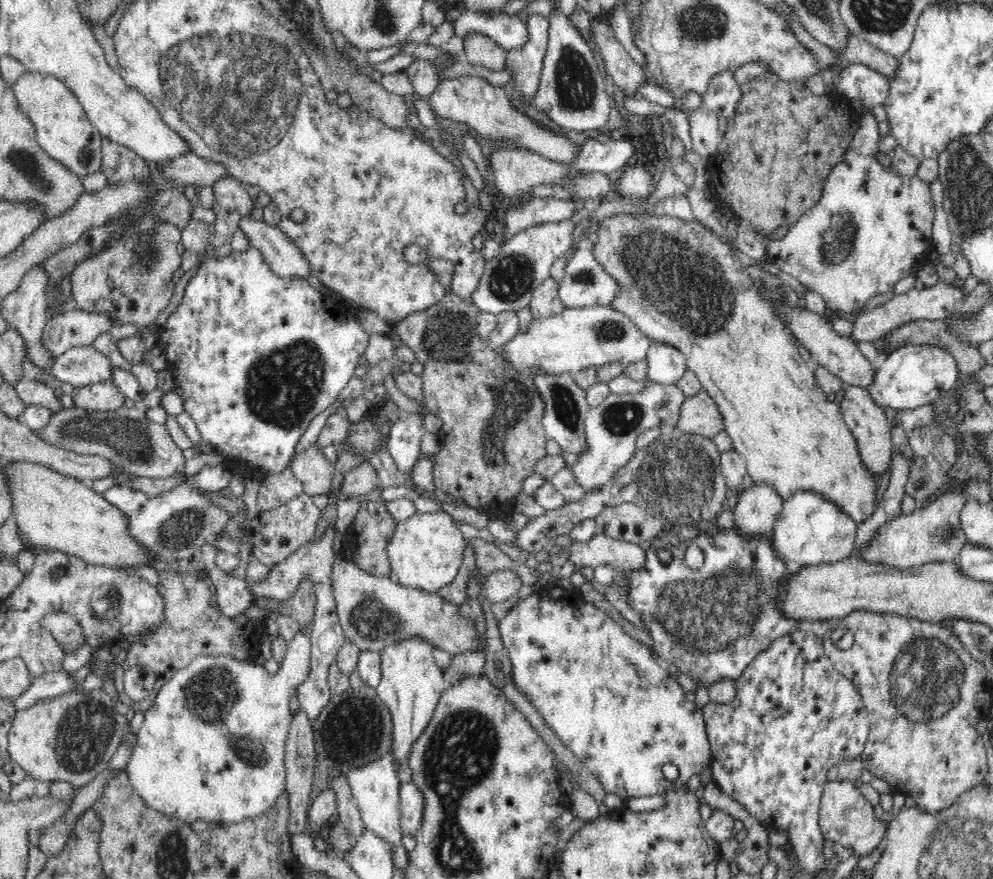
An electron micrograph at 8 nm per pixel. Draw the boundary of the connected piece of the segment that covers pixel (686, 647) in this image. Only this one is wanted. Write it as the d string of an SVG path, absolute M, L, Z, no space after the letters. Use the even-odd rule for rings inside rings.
M702 520L696 526L684 524L678 529L662 526L659 537L652 540L652 546L646 550L646 564L638 570L632 570L624 577L625 591L629 603L640 613L640 619L649 629L656 654L675 664L680 672L690 675L693 681L699 681L707 690L712 684L730 678L736 682L744 669L755 656L779 636L796 629L808 628L802 620L792 620L783 616L775 606L777 594L785 580L797 572L789 572L786 563L778 558L774 551L774 537L765 535L764 539L744 539L735 528L725 532L707 535L709 524L715 520ZM697 544L704 554L703 567L693 570L684 563L684 554L688 547Z

